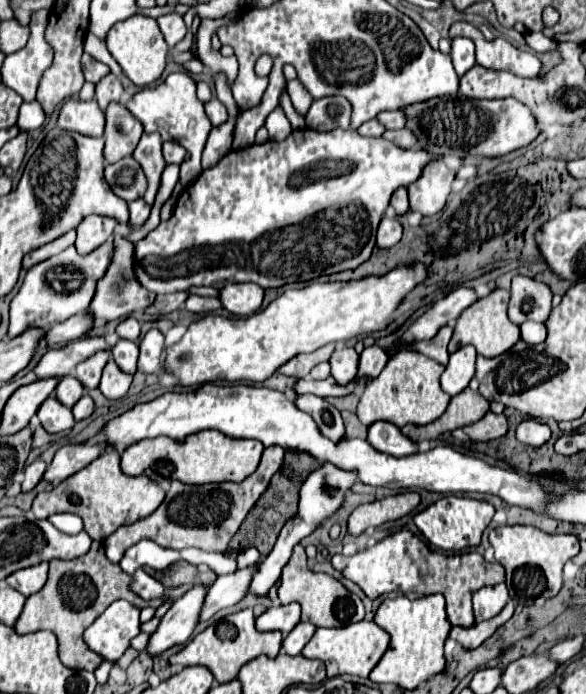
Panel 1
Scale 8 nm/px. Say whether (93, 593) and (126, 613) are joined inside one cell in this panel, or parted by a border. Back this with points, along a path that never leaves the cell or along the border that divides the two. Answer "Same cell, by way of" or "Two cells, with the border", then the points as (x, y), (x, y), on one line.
Two cells, with the border (102, 662), (101, 657), (94, 654), (85, 645), (85, 641), (83, 641), (85, 629), (113, 601), (127, 600), (131, 605), (138, 607), (140, 610)

